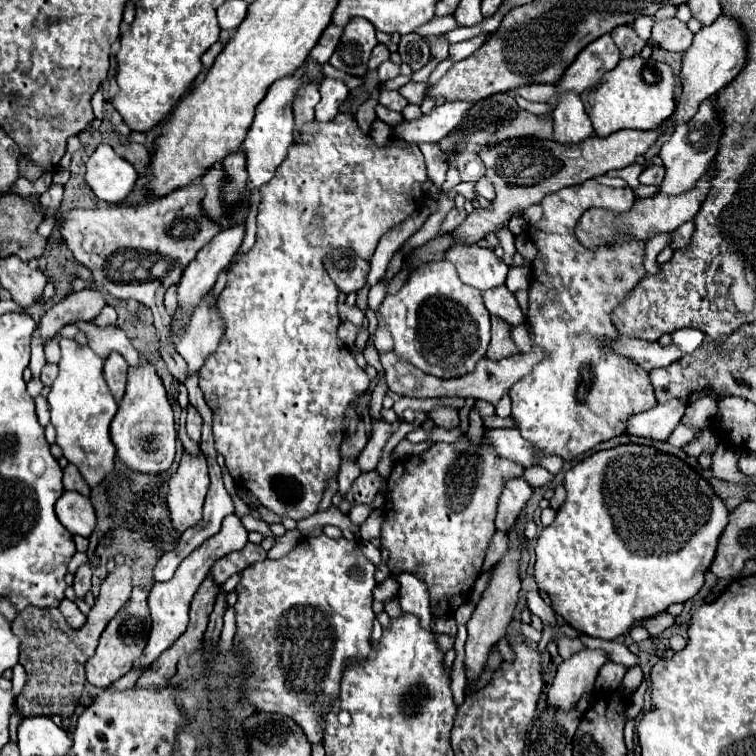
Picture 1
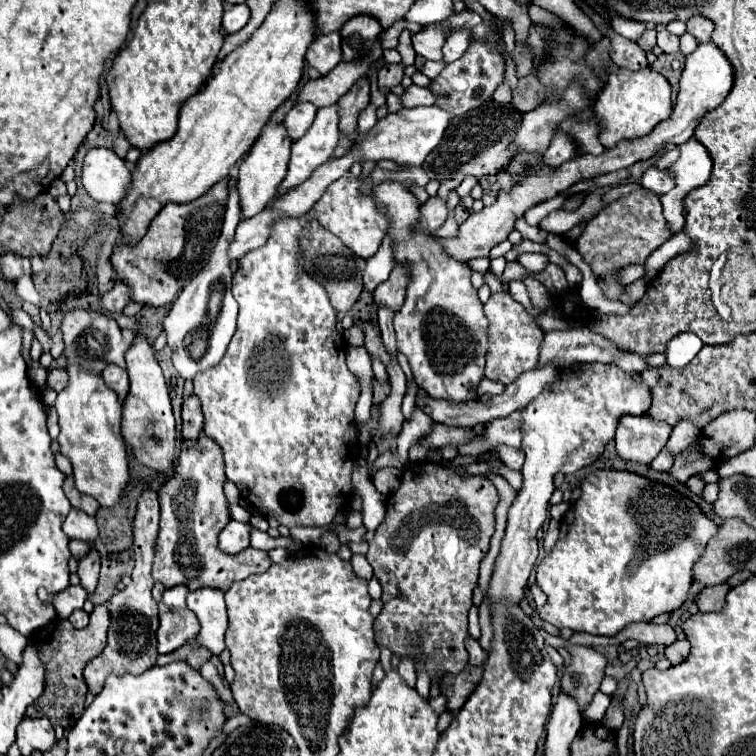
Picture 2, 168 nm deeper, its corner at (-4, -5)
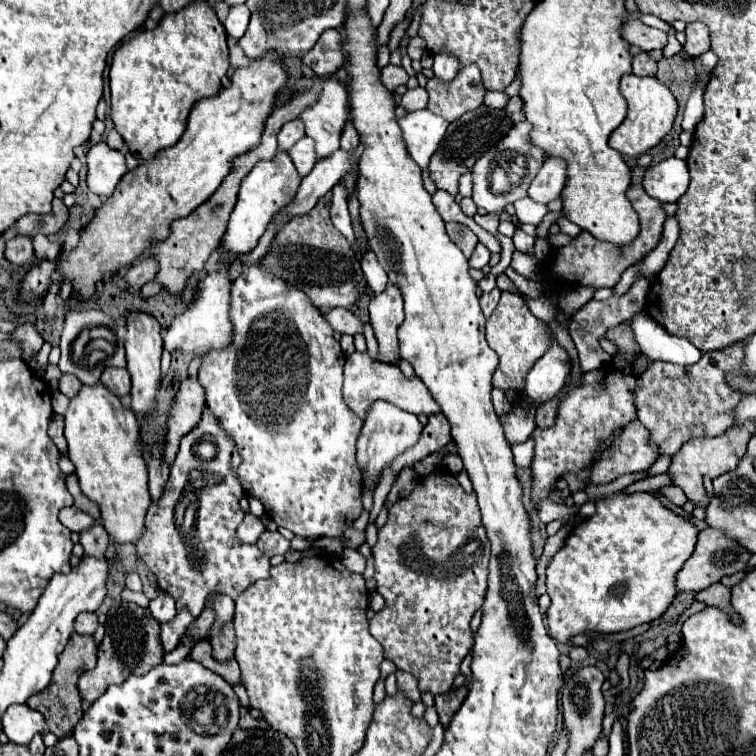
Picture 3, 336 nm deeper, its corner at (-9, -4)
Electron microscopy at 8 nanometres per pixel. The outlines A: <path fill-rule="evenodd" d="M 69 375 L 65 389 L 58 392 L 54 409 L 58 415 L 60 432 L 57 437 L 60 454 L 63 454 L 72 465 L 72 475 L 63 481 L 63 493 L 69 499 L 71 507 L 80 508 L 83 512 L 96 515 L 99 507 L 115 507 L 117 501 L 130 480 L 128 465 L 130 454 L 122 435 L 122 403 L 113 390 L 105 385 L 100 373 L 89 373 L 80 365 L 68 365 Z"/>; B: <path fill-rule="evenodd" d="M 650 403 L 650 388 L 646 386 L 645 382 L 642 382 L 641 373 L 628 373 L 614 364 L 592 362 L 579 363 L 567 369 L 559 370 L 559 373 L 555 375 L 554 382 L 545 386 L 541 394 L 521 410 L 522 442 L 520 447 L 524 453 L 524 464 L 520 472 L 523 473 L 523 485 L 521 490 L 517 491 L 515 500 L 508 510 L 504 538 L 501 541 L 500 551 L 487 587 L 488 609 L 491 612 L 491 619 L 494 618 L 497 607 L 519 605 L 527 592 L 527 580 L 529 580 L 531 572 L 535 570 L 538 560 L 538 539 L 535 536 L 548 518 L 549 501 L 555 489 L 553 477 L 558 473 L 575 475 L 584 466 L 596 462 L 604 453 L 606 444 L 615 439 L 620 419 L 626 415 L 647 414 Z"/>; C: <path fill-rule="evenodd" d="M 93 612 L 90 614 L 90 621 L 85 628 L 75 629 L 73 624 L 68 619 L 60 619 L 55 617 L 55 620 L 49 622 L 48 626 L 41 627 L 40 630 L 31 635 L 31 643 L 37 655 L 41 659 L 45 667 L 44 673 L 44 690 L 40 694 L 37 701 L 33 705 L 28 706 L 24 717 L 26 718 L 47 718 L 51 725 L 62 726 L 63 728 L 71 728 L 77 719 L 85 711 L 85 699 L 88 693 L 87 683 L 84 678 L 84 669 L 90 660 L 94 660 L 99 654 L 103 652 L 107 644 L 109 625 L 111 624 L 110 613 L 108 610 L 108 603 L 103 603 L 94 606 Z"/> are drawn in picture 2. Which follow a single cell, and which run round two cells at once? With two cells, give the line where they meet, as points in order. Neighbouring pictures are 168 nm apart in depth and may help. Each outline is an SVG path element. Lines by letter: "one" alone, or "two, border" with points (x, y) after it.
A: two, border (72, 475), (73, 484), (81, 492), (90, 495), (100, 506)
B: one
C: one

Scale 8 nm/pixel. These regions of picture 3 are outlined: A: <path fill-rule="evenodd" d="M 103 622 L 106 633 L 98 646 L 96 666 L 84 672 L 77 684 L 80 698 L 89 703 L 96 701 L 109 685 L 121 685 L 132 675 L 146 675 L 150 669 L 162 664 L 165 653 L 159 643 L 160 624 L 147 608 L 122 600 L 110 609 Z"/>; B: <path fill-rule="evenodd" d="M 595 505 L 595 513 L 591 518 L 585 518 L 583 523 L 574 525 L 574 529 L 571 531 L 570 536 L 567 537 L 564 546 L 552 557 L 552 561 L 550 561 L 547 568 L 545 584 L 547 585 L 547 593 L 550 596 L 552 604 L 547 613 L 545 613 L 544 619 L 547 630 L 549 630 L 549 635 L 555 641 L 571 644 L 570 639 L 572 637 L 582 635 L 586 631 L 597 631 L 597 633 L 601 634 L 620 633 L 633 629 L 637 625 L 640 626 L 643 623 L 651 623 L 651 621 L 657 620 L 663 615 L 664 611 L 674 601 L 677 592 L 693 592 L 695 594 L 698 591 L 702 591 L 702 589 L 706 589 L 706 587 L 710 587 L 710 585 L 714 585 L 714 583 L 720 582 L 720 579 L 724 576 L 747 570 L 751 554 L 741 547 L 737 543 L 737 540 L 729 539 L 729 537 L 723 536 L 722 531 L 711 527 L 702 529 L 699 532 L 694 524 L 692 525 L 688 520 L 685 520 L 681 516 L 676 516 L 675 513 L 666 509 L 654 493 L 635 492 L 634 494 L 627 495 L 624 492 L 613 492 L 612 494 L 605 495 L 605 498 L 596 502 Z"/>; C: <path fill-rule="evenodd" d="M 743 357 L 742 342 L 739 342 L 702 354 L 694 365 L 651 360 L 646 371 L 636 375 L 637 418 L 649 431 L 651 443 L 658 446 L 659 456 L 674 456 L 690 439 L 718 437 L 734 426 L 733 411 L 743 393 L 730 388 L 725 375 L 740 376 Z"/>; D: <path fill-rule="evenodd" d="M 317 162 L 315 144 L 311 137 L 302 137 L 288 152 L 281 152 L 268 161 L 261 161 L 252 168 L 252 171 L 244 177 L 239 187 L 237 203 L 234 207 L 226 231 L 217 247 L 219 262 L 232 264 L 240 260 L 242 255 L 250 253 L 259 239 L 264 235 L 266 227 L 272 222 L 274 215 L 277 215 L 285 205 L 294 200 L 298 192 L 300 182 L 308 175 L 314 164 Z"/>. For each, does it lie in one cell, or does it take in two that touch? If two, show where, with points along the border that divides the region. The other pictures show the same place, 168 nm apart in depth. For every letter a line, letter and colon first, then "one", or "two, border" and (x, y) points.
A: one
B: two, border (698, 531), (692, 552), (675, 575), (674, 581), (677, 591)
C: one
D: two, border (287, 152), (295, 169), (303, 177)

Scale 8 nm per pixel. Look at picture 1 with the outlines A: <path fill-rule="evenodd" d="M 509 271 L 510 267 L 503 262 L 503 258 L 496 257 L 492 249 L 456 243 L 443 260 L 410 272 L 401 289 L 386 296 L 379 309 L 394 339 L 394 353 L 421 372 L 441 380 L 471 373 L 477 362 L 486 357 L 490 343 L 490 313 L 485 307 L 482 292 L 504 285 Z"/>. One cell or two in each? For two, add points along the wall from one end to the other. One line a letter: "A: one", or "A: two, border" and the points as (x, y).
A: two, border (444, 258), (453, 265), (456, 273), (465, 283), (482, 291)

